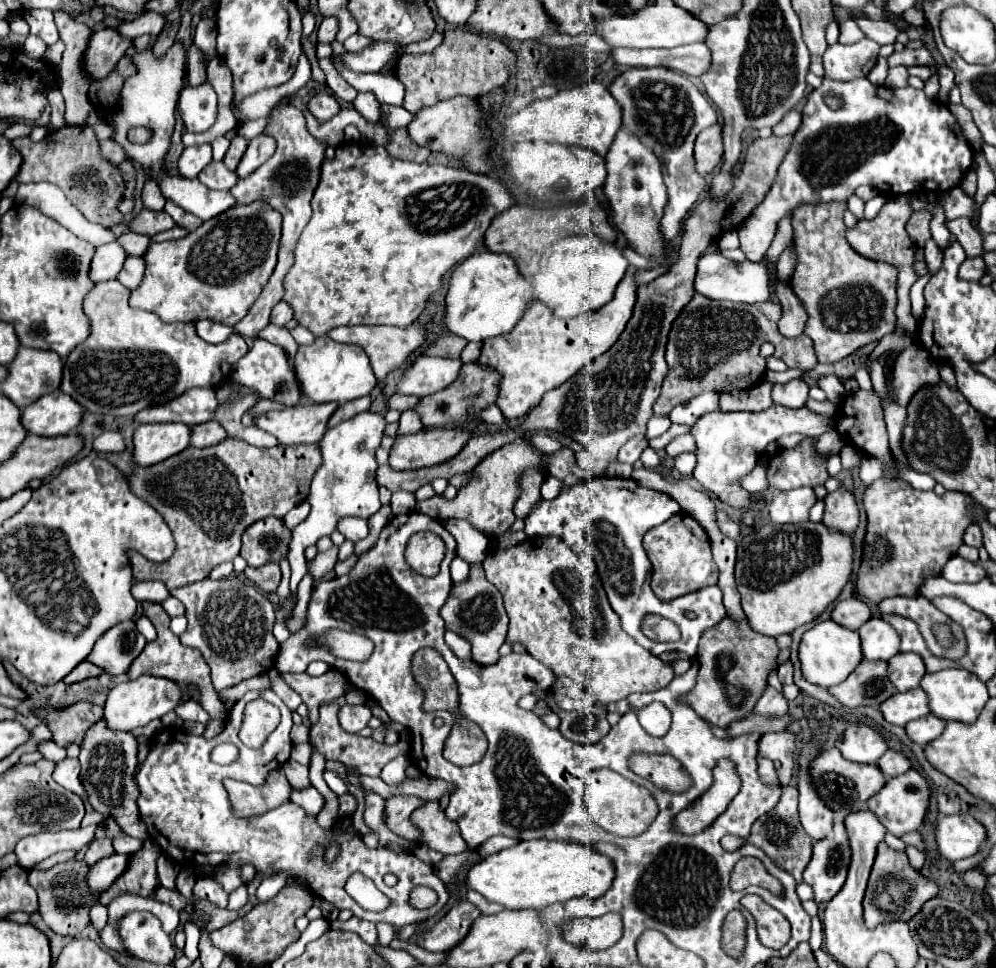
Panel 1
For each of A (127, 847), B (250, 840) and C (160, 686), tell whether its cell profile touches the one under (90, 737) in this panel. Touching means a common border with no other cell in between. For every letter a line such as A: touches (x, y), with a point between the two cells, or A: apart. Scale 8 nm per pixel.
A: touches (133, 837)
B: touches (139, 812)
C: touches (112, 729)

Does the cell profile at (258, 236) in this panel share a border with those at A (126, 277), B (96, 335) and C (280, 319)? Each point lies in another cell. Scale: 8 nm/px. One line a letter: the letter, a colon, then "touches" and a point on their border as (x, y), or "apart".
A: touches (142, 275)
B: touches (155, 313)
C: apart

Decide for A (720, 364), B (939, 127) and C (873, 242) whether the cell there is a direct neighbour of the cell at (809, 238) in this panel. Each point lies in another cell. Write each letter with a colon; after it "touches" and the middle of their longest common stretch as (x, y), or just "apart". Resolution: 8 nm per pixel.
A: touches (813, 346)
B: touches (818, 204)
C: touches (881, 261)

